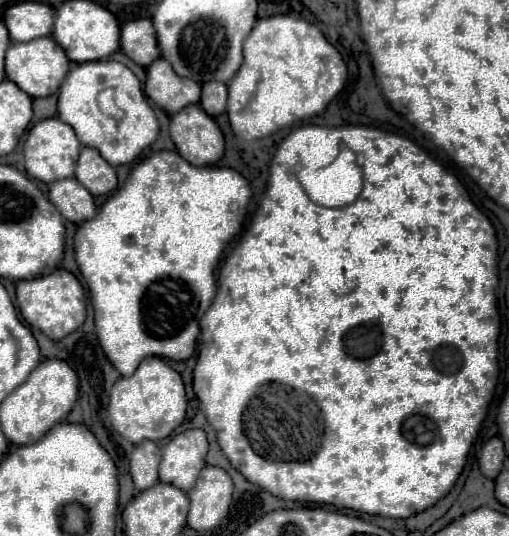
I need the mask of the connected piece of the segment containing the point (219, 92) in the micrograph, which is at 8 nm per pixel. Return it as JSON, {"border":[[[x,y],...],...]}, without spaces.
{"border":[[[205,82],[199,104],[209,116],[223,114],[225,108],[227,108],[227,84],[223,84],[223,82]]]}

